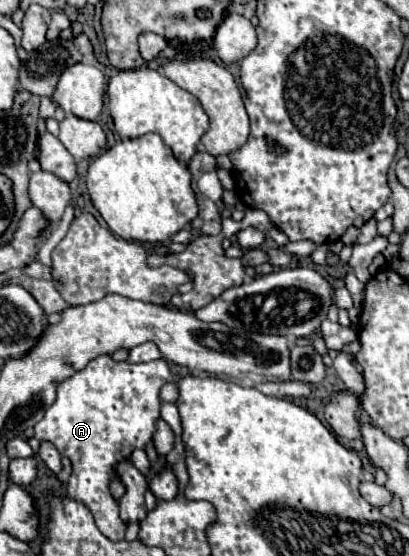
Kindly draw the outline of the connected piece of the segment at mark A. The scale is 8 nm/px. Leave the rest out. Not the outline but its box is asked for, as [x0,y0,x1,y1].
[35,354,173,540]

